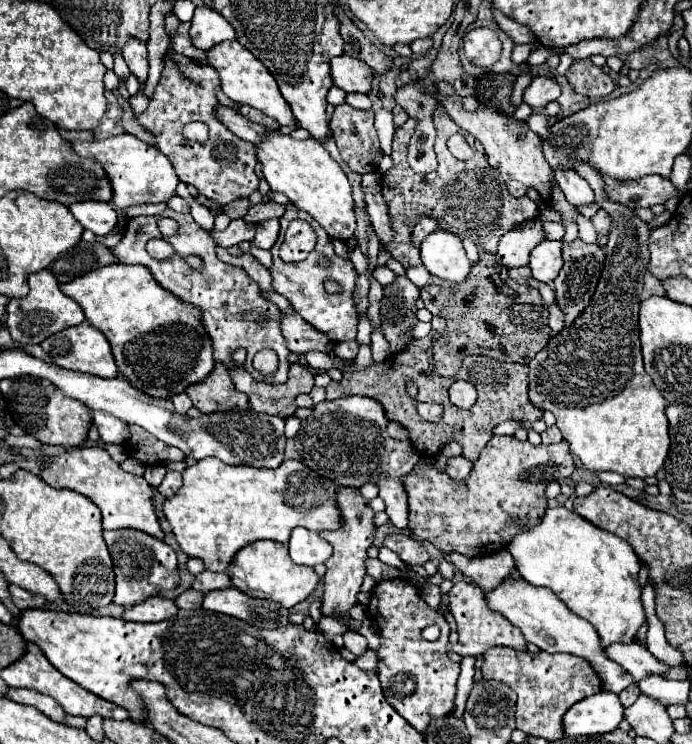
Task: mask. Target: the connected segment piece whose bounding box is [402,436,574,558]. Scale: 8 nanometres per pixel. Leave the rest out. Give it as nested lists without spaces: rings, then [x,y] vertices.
[[[492,436],[464,482],[456,482],[446,472],[440,472],[434,460],[424,462],[420,468],[414,468],[406,476],[402,476],[402,486],[408,494],[412,534],[416,534],[416,538],[420,540],[428,540],[442,554],[458,552],[468,558],[488,556],[490,552],[506,548],[510,536],[514,536],[518,528],[518,522],[514,522],[514,518],[520,518],[520,526],[524,526],[526,522],[536,524],[548,508],[544,496],[546,486],[552,480],[562,480],[574,472],[574,462],[564,440],[560,444],[550,444],[544,448],[522,448],[520,460],[522,464],[514,464],[514,448],[506,448],[506,436]]]

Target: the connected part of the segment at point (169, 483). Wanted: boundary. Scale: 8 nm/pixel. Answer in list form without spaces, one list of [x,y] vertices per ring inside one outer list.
[[[168,472],[166,478],[162,480],[162,484],[158,486],[158,490],[164,498],[170,498],[180,486],[182,486],[182,474],[180,472]]]

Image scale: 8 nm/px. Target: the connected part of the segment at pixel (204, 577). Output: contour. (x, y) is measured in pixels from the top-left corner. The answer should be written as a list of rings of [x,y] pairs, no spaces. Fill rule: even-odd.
[[[200,572],[192,584],[194,590],[198,592],[212,592],[212,590],[222,590],[222,588],[228,588],[230,586],[230,578],[226,576],[226,572]]]

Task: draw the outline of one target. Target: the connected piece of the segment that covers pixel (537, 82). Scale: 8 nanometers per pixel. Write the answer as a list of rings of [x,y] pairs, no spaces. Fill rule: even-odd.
[[[538,76],[532,80],[532,84],[526,88],[526,94],[524,94],[524,102],[532,108],[544,108],[548,102],[554,102],[558,100],[562,88],[560,84],[554,80],[554,78],[544,78],[544,76]]]

